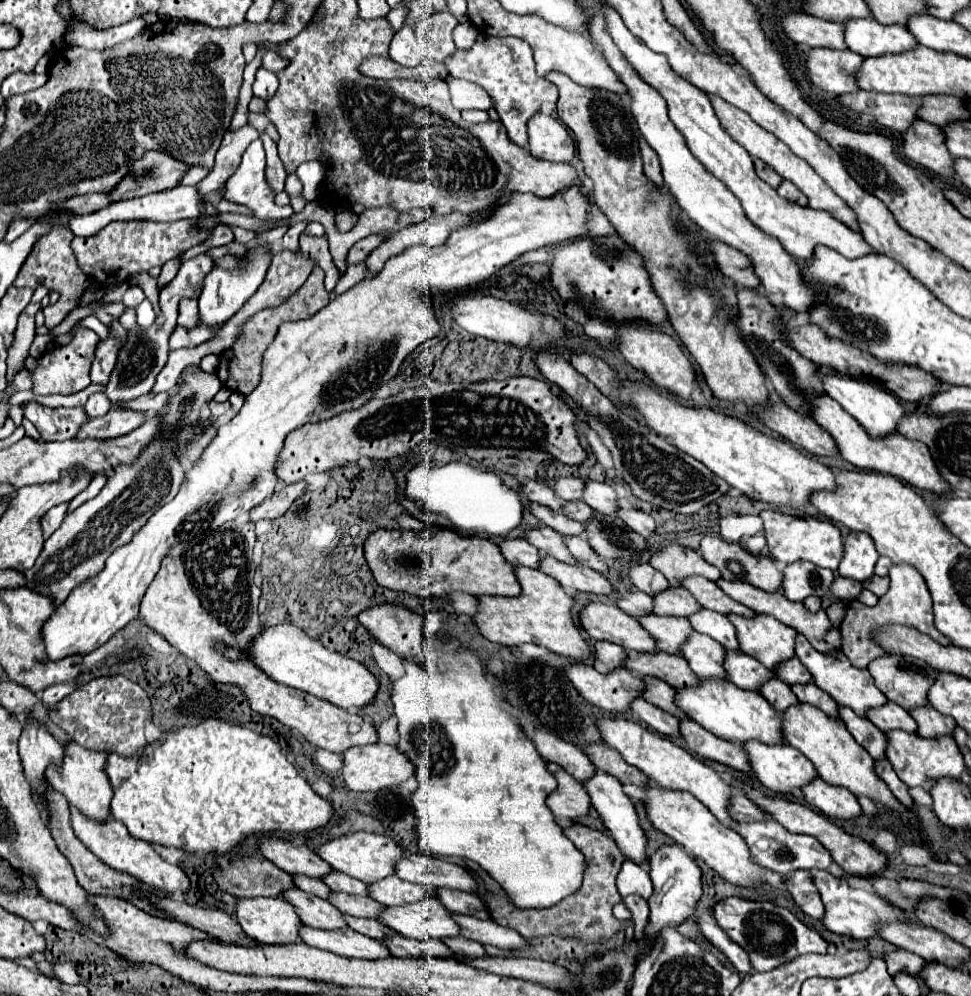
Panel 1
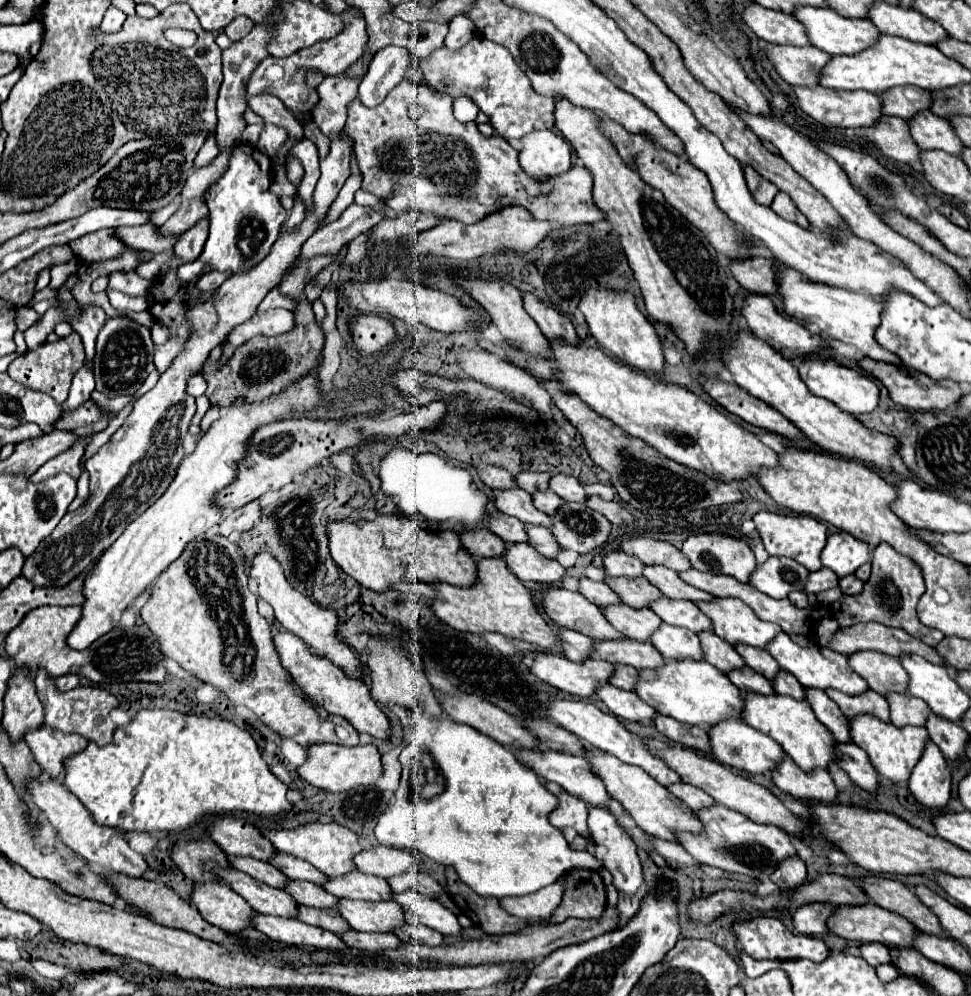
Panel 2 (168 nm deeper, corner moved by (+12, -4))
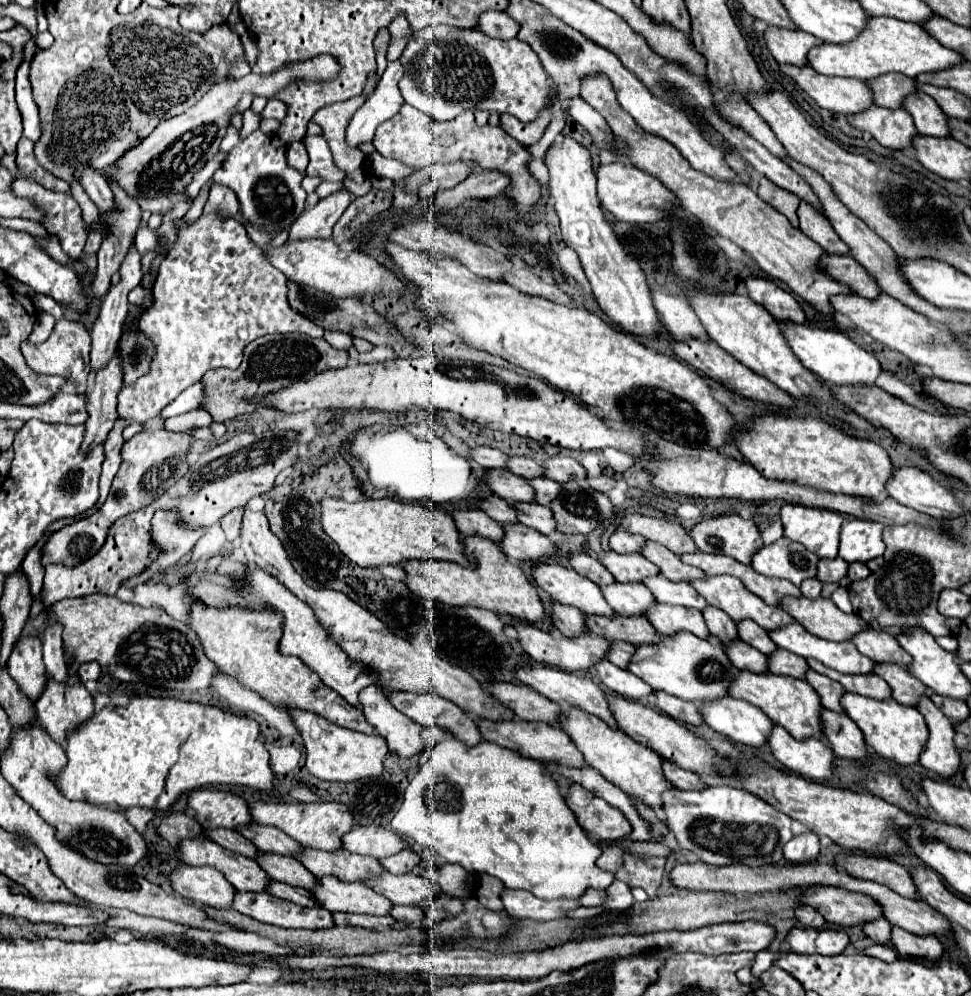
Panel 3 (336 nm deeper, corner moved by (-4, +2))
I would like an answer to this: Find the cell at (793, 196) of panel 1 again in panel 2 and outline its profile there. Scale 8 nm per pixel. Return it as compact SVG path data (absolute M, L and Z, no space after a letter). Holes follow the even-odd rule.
M780 191L780 193L774 197L774 201L772 201L770 207L772 207L780 217L784 217L784 219L788 219L788 221L794 221L794 223L804 225L804 227L810 225L808 219L806 219L806 217L798 211L798 207L794 205L792 197L790 197L788 193L784 193L784 191Z

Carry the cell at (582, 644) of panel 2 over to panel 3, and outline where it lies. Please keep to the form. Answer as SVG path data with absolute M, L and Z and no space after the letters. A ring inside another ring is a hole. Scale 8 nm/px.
M554 603L550 617L552 617L552 625L566 637L576 637L586 631L584 615L576 607Z

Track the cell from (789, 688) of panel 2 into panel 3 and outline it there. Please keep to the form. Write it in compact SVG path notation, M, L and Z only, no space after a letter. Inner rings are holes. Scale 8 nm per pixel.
M776 649L772 655L768 655L768 669L776 675L790 675L796 679L804 679L804 673L808 671L808 663L806 659L800 659L790 651Z

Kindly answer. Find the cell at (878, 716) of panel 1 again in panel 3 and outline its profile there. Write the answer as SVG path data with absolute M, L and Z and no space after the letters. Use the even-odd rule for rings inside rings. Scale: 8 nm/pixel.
M808 659L810 669L838 681L846 691L850 693L858 693L864 697L872 697L872 699L890 699L890 687L888 683L884 683L884 679L880 679L876 673L868 673L868 675L844 675L838 671L832 671L828 667L824 667L820 661L816 659Z

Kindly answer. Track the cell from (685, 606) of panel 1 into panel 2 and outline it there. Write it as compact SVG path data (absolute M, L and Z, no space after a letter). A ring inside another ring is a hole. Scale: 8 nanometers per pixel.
M606 577L606 583L616 589L616 593L620 595L622 603L634 607L634 609L644 609L650 607L650 603L662 599L662 591L656 589L648 579L640 577L640 579L612 579Z

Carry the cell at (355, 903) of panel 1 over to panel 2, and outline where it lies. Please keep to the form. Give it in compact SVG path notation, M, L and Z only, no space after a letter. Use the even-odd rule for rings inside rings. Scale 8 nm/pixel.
M288 881L286 893L290 893L300 905L316 907L316 909L336 909L338 897L326 893L324 887L308 883L308 881Z

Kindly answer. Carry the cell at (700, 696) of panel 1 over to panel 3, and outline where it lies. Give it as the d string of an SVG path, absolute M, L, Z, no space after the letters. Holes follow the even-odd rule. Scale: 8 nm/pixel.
M688 631L676 635L664 635L656 645L640 645L628 661L628 671L638 675L656 691L666 691L684 701L704 703L720 699L728 693L728 685L734 677L734 667L728 663L728 655L718 643L700 639Z

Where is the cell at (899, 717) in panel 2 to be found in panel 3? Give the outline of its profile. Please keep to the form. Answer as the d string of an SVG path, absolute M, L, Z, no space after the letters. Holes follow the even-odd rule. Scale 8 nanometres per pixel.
M876 663L874 673L880 675L890 685L892 697L902 705L914 707L916 699L920 699L920 695L926 695L926 687L918 679L912 679L912 675L908 675L908 671L898 665Z

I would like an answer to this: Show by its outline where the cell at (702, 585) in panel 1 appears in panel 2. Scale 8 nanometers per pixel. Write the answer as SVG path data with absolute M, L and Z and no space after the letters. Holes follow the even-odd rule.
M646 567L644 577L670 599L686 599L686 601L692 601L692 603L714 599L710 593L700 591L700 589L684 583L676 571L670 571L666 567Z

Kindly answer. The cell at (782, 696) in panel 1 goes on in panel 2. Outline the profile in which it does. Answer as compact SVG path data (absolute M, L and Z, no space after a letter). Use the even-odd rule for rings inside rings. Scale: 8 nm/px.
M750 667L736 669L736 673L728 673L728 679L730 679L742 693L746 693L746 689L750 689L750 691L754 691L754 693L760 693L760 695L772 695L772 693L774 693L772 683L770 683L764 675L756 673L756 671L750 669Z

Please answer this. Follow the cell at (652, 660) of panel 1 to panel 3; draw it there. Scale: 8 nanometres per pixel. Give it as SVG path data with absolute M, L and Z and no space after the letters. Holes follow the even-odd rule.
M586 615L586 627L588 631L602 635L604 639L624 639L632 645L652 645L660 641L660 635L656 629L648 623L646 617L636 615L636 617L602 617L602 615Z

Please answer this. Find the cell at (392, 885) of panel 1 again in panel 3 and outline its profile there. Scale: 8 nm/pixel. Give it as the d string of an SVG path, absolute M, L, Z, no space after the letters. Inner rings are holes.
M302 847L296 857L312 875L334 875L344 881L362 881L372 875L380 875L384 869L374 857L340 851L318 851L312 847Z

